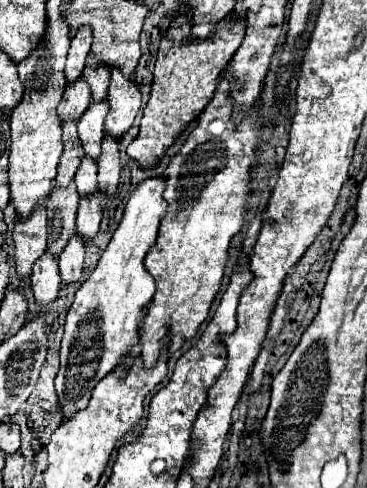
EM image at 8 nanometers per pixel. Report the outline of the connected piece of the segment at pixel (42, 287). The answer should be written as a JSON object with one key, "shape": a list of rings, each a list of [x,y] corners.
{"shape":[[[44,253],[32,267],[32,289],[38,305],[48,305],[56,299],[58,289],[60,289],[60,271],[58,271],[58,261],[52,253]]]}

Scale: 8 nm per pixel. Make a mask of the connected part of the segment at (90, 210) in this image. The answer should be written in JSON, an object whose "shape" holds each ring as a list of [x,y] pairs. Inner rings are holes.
{"shape":[[[98,191],[90,197],[80,199],[76,233],[80,233],[84,239],[92,239],[98,233],[98,227],[102,221],[102,205],[100,203],[102,203],[102,195]]]}

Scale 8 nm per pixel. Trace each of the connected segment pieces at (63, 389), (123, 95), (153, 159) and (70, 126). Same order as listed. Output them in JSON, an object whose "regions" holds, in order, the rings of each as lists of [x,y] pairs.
{"regions":[[[[162,177],[146,179],[136,187],[126,203],[124,217],[96,269],[76,291],[76,299],[66,315],[60,349],[60,371],[56,375],[58,409],[64,419],[86,409],[92,389],[98,385],[98,381],[118,367],[122,367],[126,373],[142,351],[138,327],[156,291],[154,279],[144,267],[144,257],[156,243],[158,225],[168,207],[162,193]]],[[[112,69],[112,81],[108,89],[110,111],[106,115],[106,133],[120,139],[134,123],[134,117],[142,105],[142,93],[132,77],[124,77],[120,69]]],[[[184,15],[178,17],[178,21],[174,21],[166,37],[162,37],[158,49],[154,83],[150,91],[150,101],[144,109],[140,133],[126,149],[128,157],[134,159],[140,169],[156,167],[164,157],[166,149],[176,143],[176,139],[188,127],[188,123],[194,121],[204,111],[204,107],[210,103],[216,91],[218,77],[222,75],[224,67],[236,53],[238,45],[242,43],[242,37],[244,37],[244,21],[232,21],[230,17],[226,17],[216,25],[216,33],[208,41],[190,39],[190,23]]],[[[66,121],[66,125],[64,125],[64,153],[60,157],[58,175],[56,175],[56,183],[60,187],[66,187],[74,179],[74,173],[80,165],[80,159],[82,159],[82,143],[78,141],[76,123]]]]}

